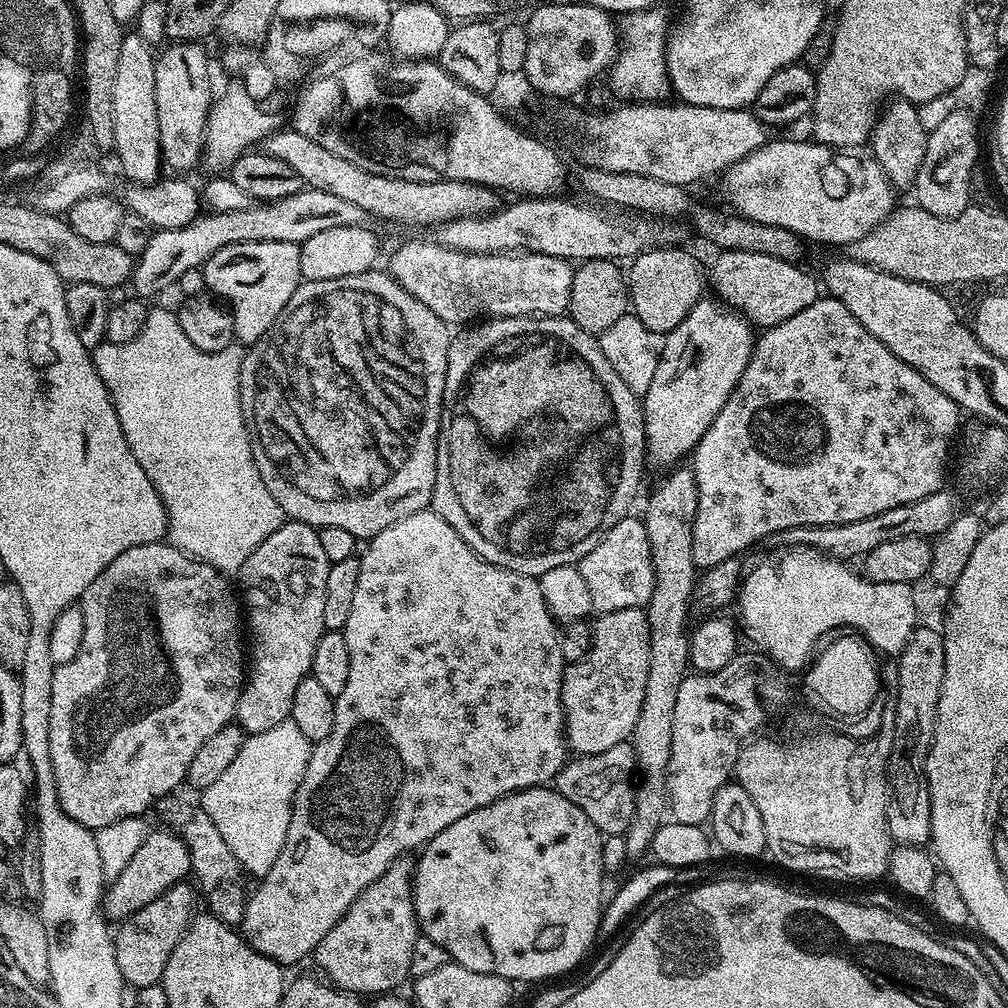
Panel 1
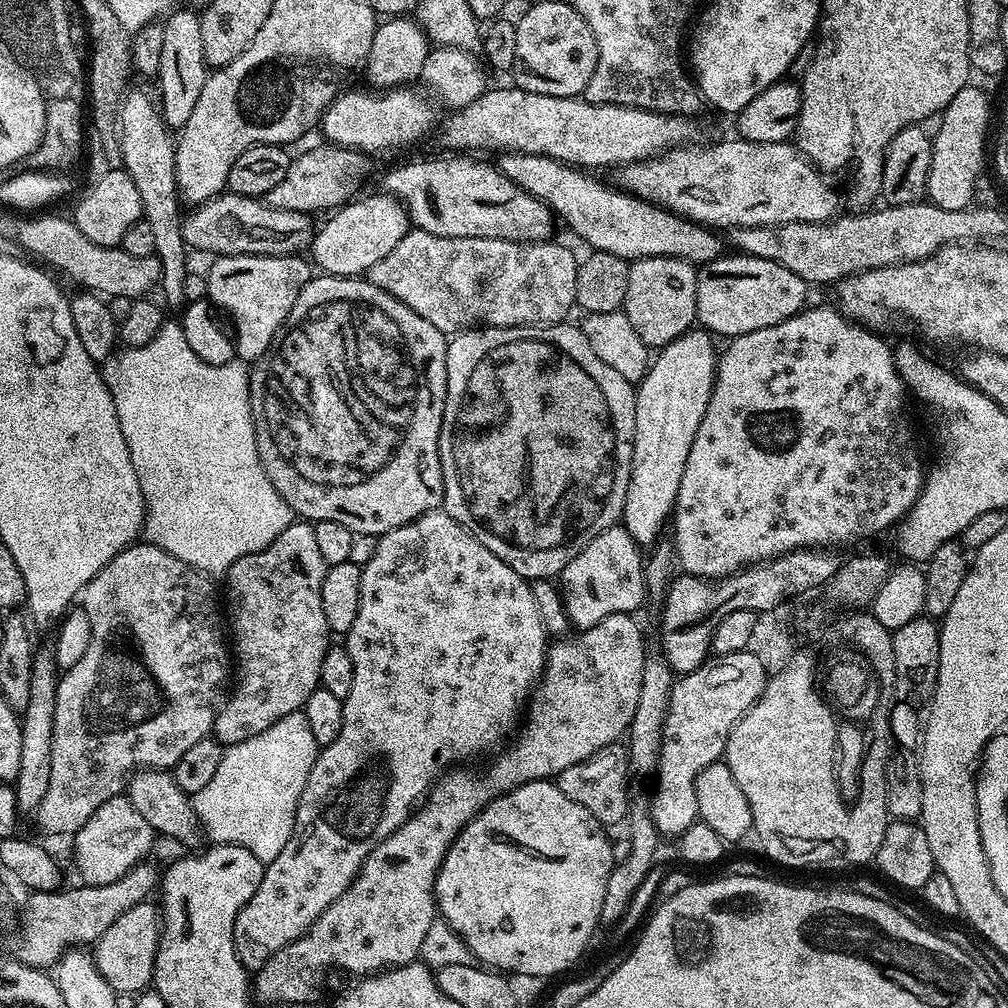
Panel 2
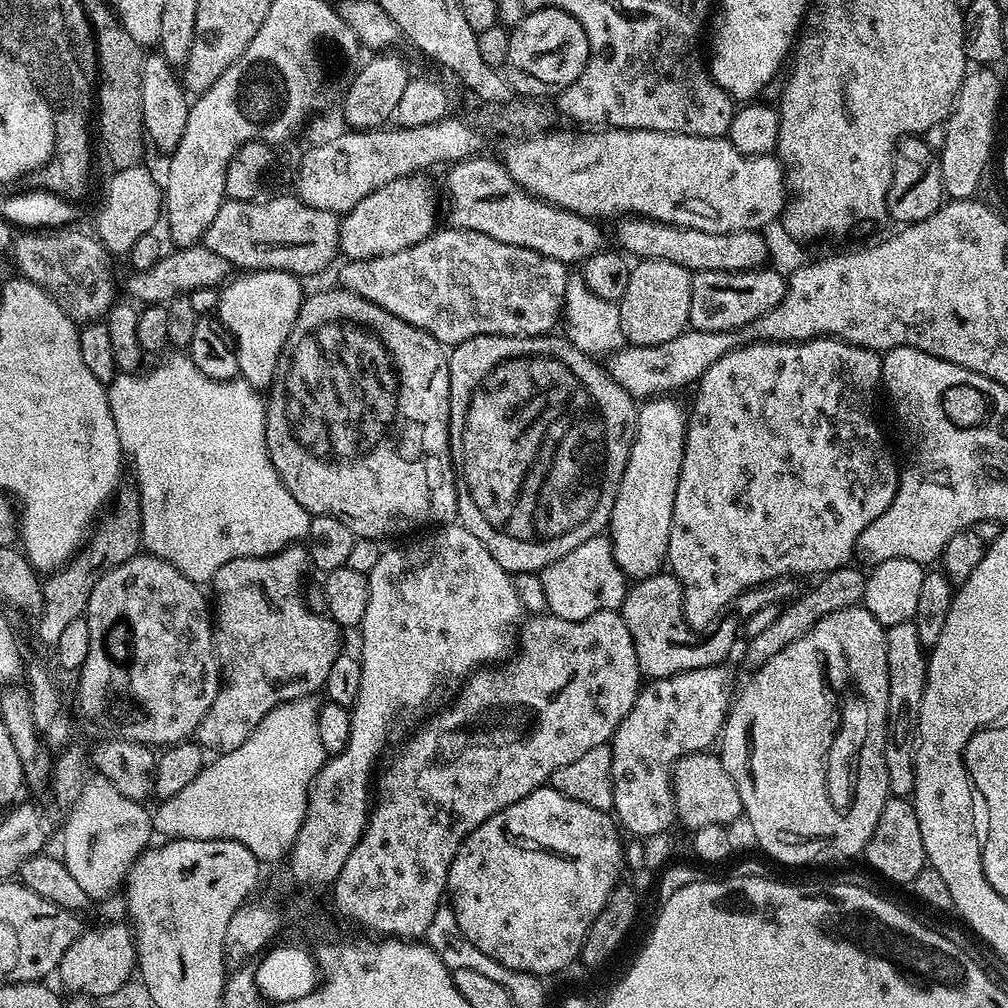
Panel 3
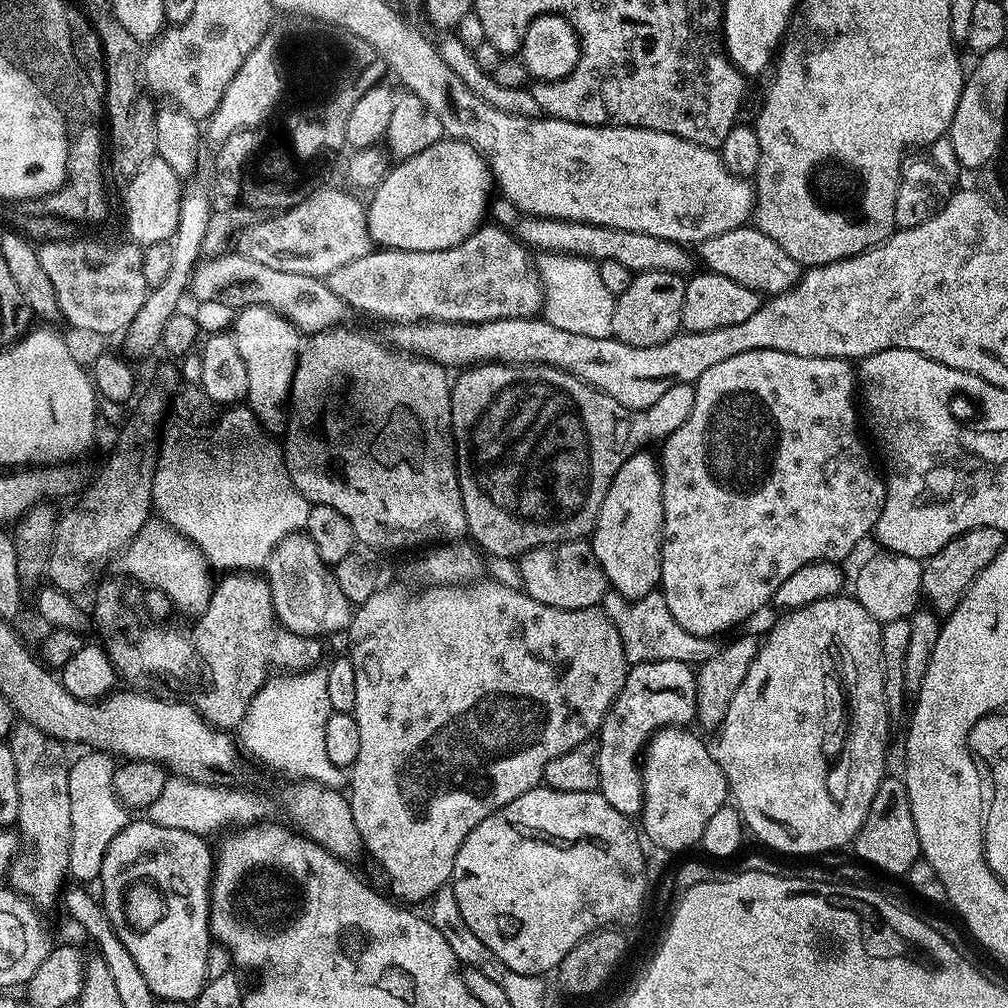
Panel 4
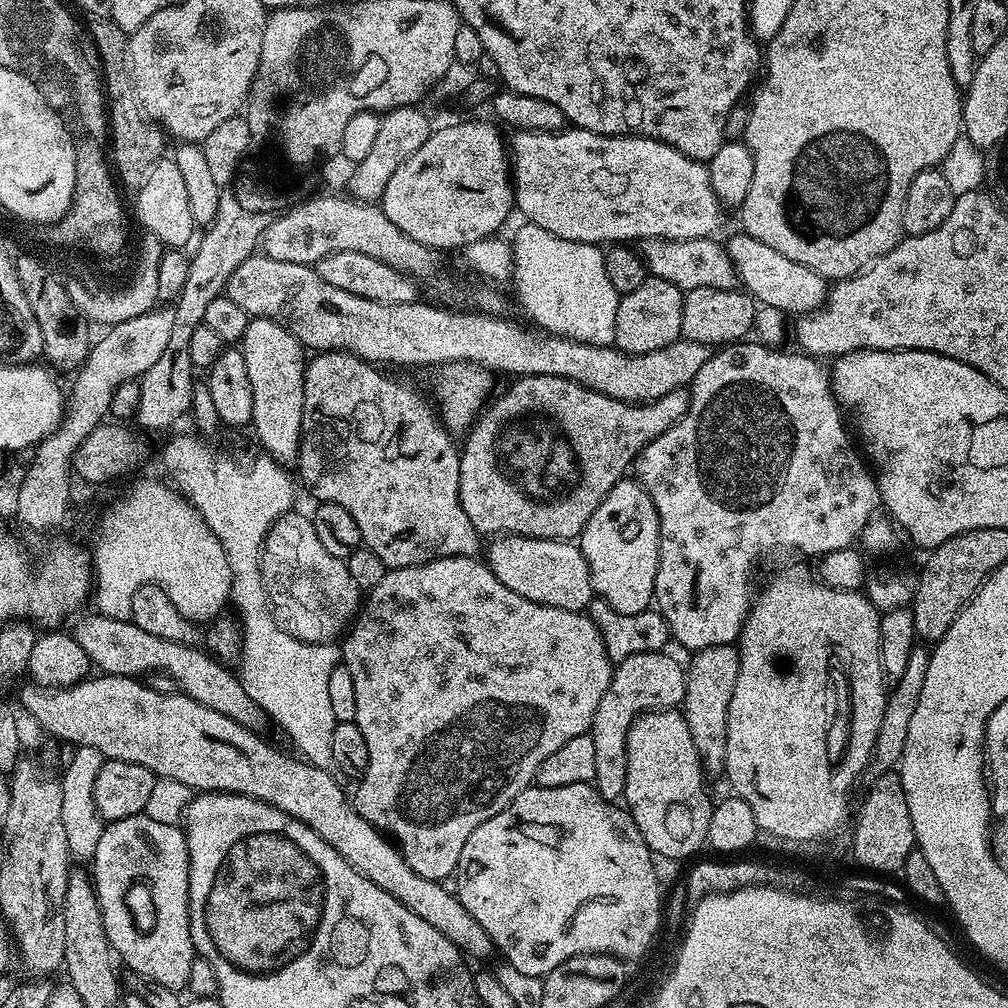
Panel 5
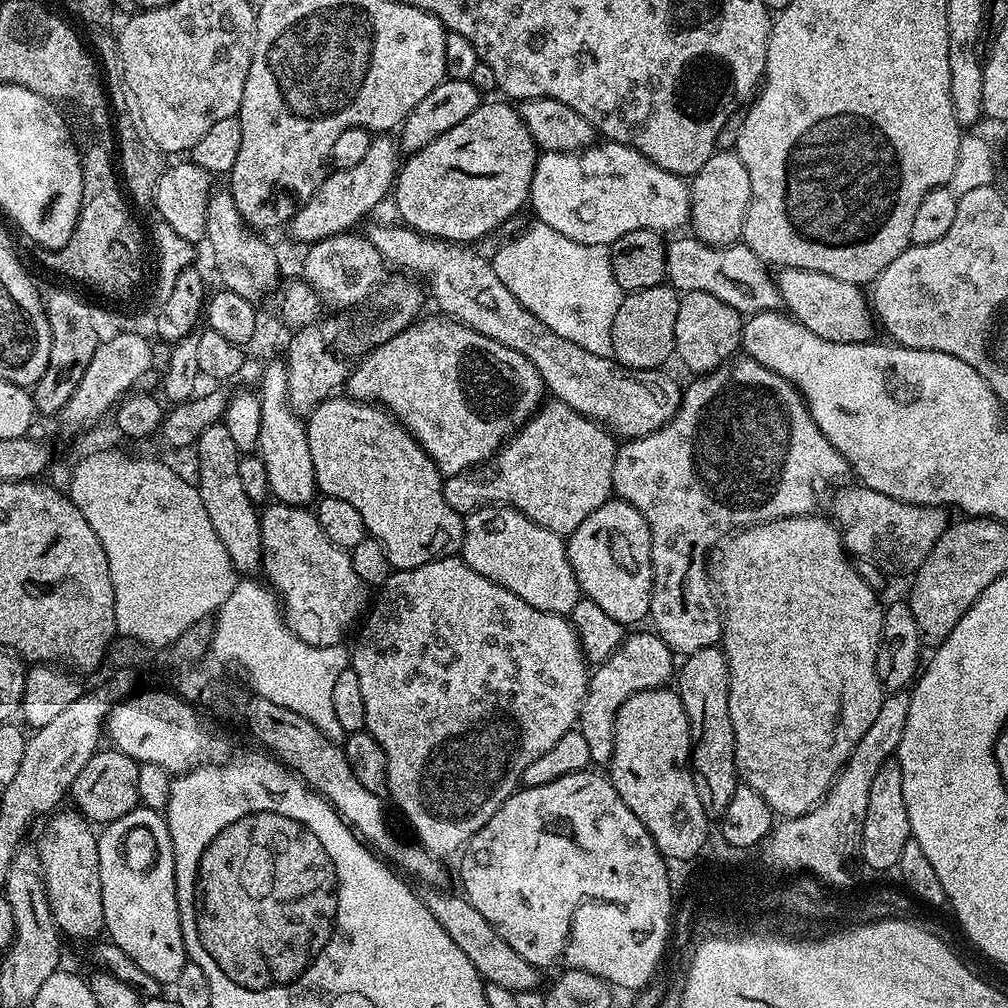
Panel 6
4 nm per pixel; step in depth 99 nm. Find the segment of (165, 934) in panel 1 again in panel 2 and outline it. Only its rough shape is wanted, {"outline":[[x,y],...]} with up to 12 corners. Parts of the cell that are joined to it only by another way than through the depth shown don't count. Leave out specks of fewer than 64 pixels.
{"outline":[[130,906],[92,961],[115,992],[152,984],[161,909]]}

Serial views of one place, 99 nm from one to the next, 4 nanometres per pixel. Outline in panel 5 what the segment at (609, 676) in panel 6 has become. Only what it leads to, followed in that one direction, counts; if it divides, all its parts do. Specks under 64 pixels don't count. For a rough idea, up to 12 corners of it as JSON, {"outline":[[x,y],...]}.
{"outline":[[667,651],[619,661],[594,710],[594,787],[626,790],[626,740],[645,712],[676,710],[686,668]]}

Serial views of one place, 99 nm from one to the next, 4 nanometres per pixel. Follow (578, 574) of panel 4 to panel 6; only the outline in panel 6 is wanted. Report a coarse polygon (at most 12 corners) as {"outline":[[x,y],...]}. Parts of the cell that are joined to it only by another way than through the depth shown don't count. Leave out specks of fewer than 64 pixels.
{"outline":[[488,502],[462,558],[534,610],[582,598],[565,537]]}

